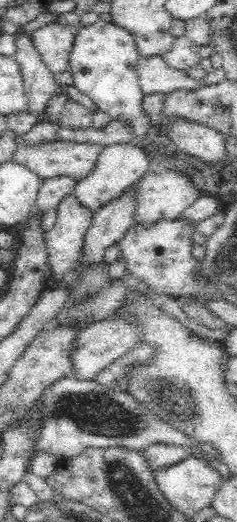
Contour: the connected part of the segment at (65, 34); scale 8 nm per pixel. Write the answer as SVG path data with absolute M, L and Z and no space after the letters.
M55 22L31 32L31 44L52 74L69 70L70 53L78 28Z

